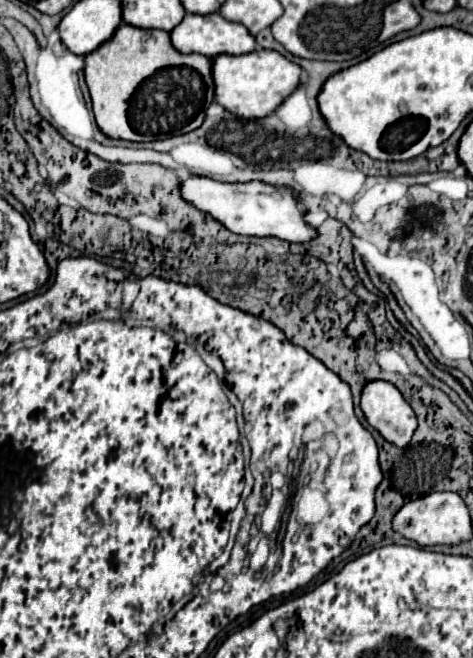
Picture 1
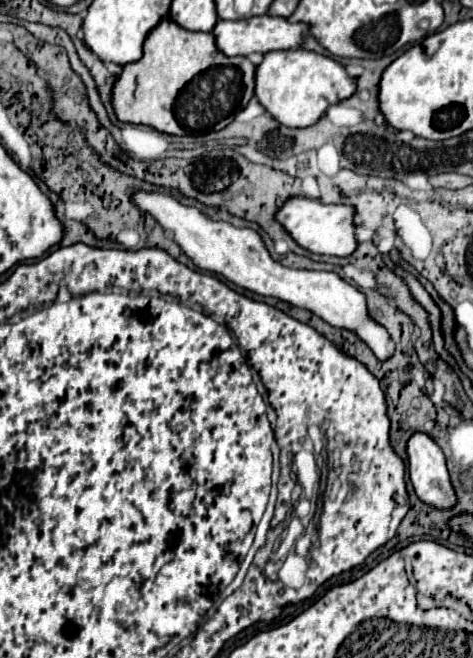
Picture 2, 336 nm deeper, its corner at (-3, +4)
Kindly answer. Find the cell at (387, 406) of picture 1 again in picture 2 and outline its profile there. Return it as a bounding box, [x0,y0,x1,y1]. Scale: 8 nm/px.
[405,433,455,509]

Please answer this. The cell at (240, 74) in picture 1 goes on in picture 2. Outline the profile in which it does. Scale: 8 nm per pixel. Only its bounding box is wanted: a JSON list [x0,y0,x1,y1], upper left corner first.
[255,49,355,127]

